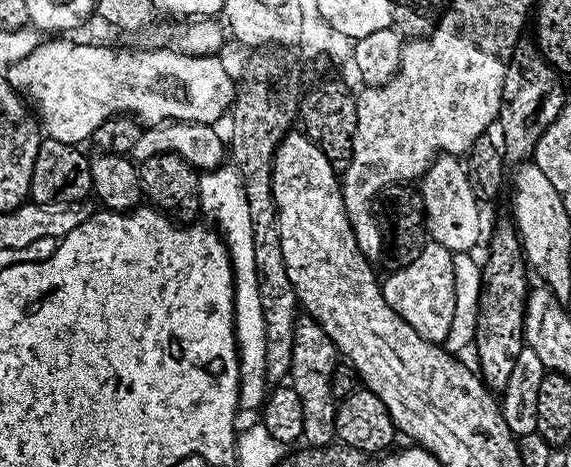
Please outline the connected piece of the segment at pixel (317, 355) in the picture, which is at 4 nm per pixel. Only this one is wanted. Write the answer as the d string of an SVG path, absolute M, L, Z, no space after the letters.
M306 314L298 317L293 334L293 362L289 386L297 390L297 398L301 398L301 415L305 426L303 427L303 440L310 447L320 448L332 443L335 435L335 410L337 402L333 398L333 370L337 363L337 353L334 342L325 334L320 324Z

